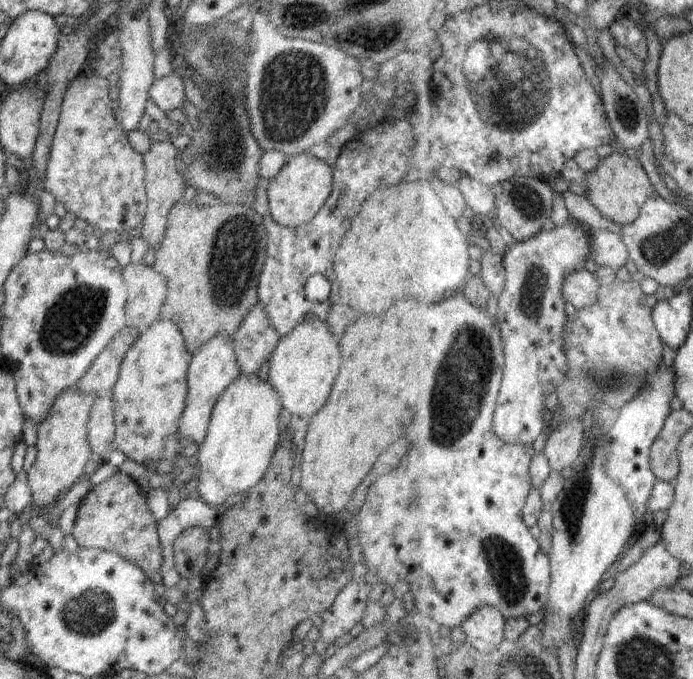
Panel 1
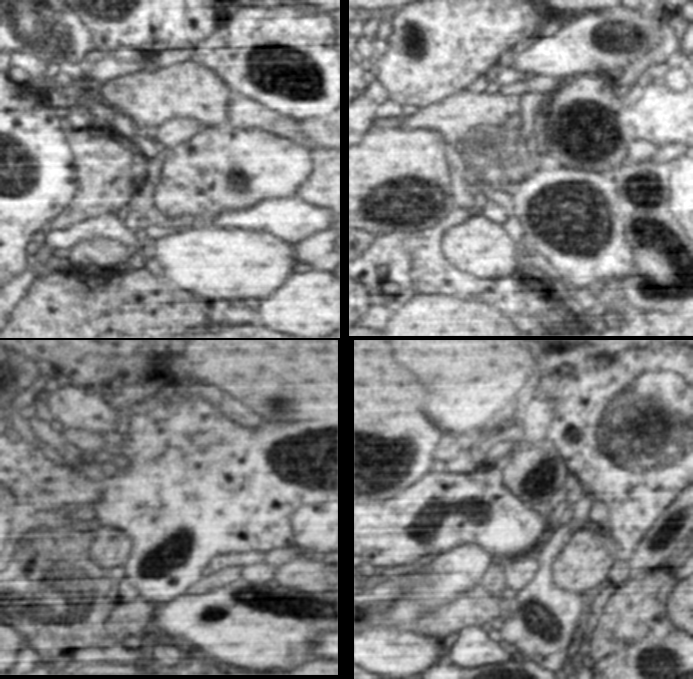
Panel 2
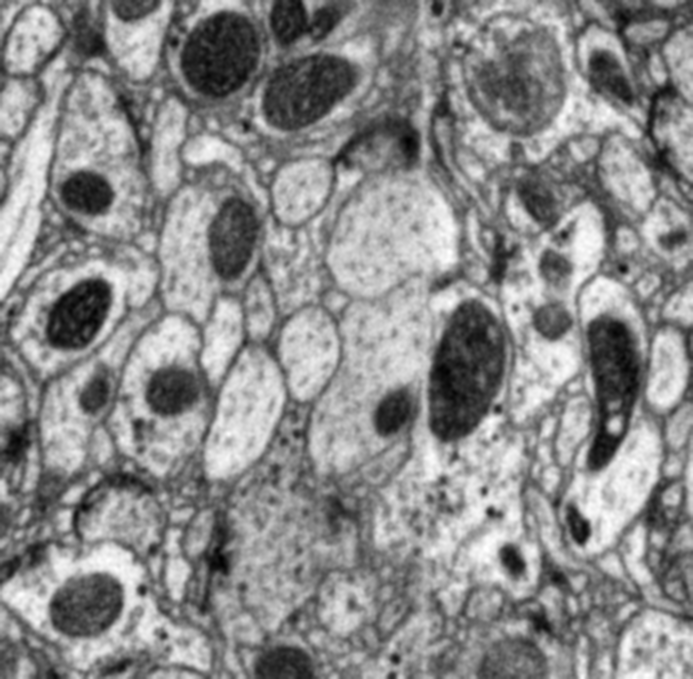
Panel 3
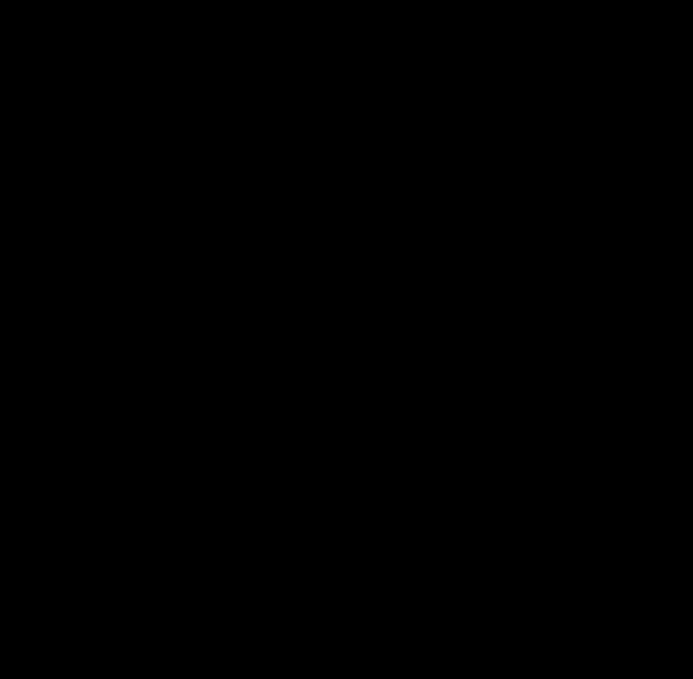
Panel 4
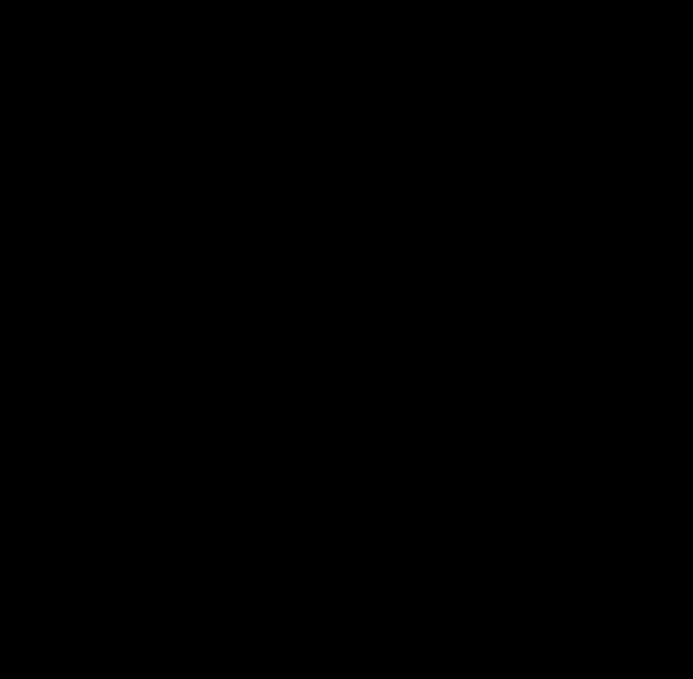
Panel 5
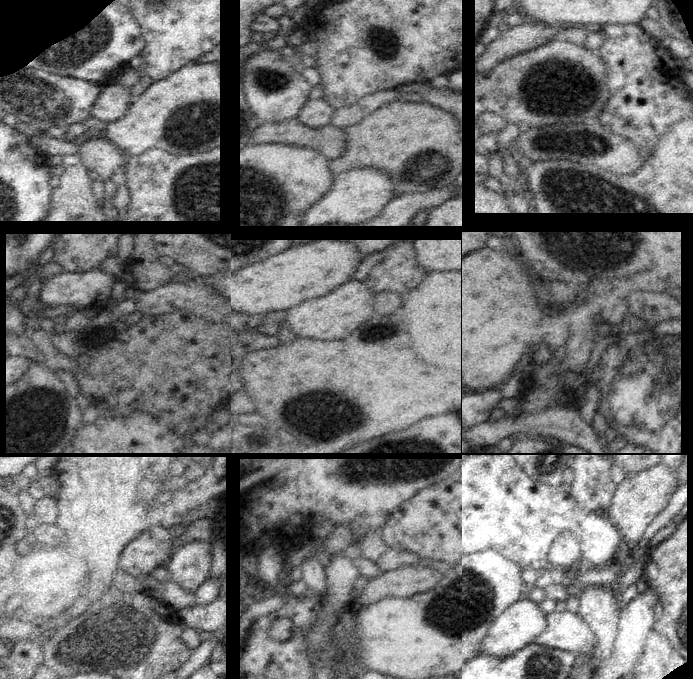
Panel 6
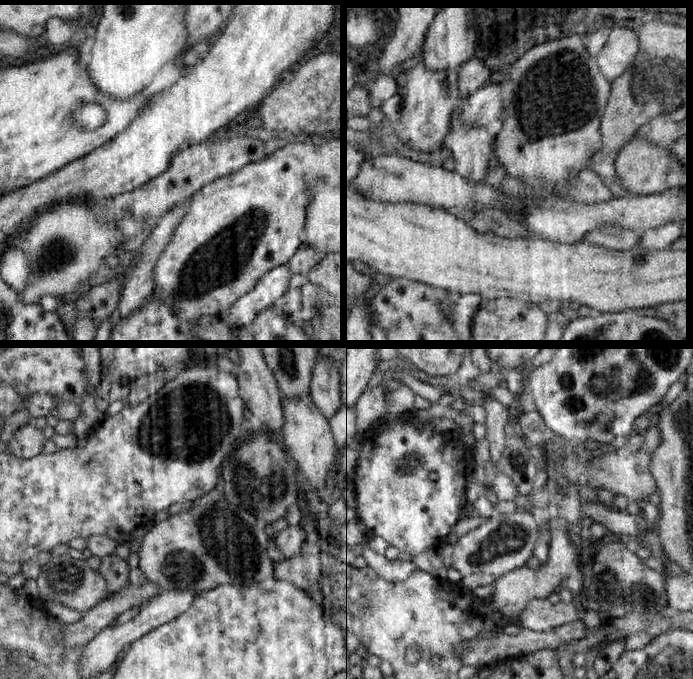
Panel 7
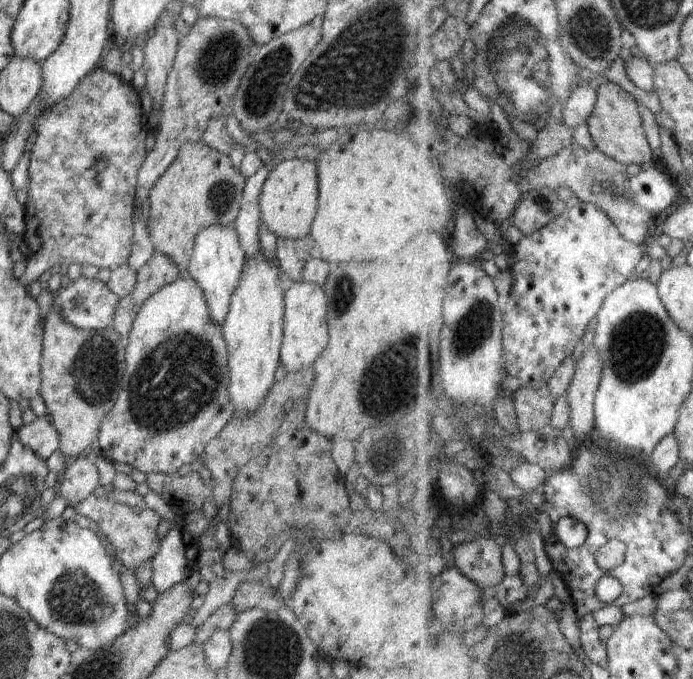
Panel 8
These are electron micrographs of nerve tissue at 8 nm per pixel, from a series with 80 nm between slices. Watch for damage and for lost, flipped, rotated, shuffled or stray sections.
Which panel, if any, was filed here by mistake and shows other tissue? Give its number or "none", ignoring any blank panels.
7

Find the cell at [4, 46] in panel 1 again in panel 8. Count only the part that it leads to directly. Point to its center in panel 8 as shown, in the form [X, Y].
[40, 27]

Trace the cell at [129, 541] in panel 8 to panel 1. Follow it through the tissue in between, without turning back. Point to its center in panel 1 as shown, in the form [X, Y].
[114, 516]

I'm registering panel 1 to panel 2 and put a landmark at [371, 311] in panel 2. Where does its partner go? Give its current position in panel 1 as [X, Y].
[330, 311]

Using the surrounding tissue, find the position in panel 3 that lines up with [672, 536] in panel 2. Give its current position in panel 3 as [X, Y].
[625, 90]

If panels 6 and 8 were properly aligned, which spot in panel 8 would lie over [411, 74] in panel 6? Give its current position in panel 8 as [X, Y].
[133, 174]

